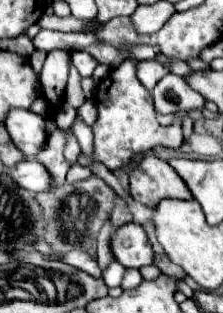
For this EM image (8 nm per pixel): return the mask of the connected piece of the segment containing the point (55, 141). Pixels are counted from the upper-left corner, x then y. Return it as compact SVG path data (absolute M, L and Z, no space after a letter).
M56 130L56 134L52 134L52 138L48 138L46 146L40 150L40 154L36 156L36 160L40 164L46 166L46 170L52 174L52 188L58 188L65 182L66 174L70 168L70 164L65 161L64 151L64 134L62 130Z

